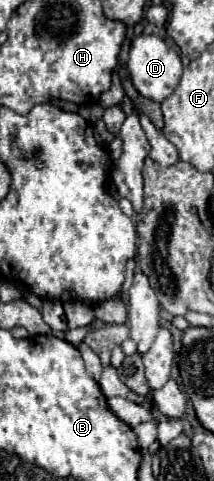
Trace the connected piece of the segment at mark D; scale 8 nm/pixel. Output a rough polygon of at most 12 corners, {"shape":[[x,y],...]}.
{"shape":[[162,38],[132,42],[128,72],[144,98],[162,102],[182,76]]}

